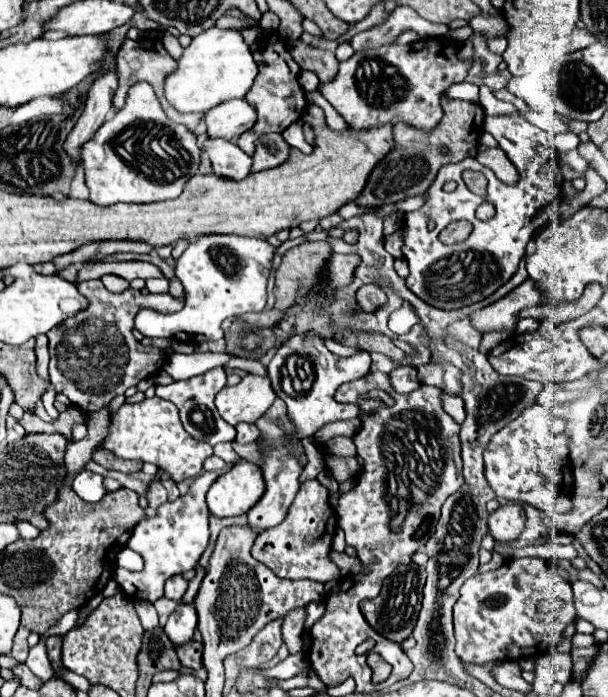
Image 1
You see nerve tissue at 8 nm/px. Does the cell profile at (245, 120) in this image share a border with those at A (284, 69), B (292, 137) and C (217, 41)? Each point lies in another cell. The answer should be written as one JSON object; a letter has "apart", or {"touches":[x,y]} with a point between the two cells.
{"A":{"touches":[255,120]},"B":"apart","C":{"touches":[224,101]}}

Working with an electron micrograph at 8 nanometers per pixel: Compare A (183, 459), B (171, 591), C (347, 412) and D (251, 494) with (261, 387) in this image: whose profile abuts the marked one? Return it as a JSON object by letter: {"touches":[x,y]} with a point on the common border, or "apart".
{"A":"apart","B":"apart","C":{"touches":[271,386]},"D":"apart"}

